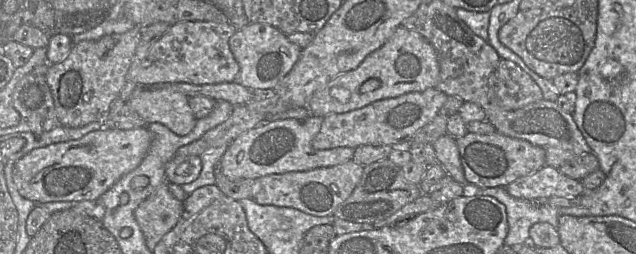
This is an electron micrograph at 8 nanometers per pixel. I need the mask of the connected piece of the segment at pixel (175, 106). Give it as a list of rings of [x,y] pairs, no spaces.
[[[167,88],[134,90],[126,104],[147,124],[161,123],[179,136],[190,133],[197,122],[189,97],[179,91]]]

